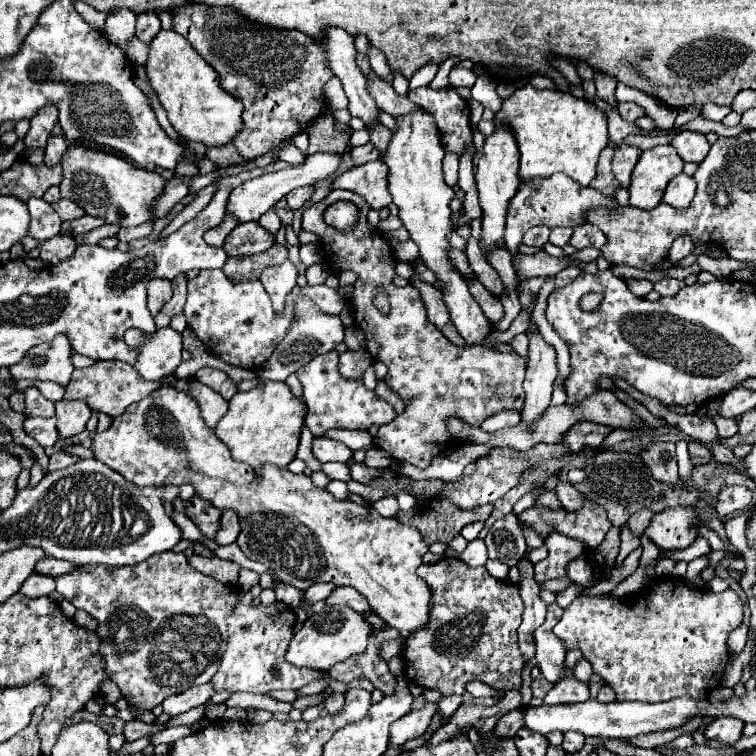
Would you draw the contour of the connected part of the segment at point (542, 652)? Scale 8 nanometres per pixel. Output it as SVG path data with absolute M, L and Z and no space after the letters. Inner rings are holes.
M558 603L548 605L546 621L534 633L534 639L536 639L536 661L538 661L538 667L540 667L542 675L550 683L558 683L564 677L564 671L566 671L566 665L564 665L566 647L552 633L554 625L560 621L560 615L562 615L562 607Z

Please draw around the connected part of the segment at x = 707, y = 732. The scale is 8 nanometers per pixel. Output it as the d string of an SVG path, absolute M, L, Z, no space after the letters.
M732 717L714 719L712 723L708 723L704 727L704 737L716 739L722 743L734 743L742 735L742 727L744 727L744 721L740 721L740 719L732 719Z

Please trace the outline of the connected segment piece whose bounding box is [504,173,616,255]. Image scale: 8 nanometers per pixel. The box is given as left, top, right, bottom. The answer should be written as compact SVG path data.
M564 173L550 175L548 179L532 179L524 181L518 187L516 197L508 203L508 215L506 215L506 235L504 241L512 255L518 253L518 245L522 243L522 235L536 225L546 227L578 227L584 223L584 213L598 205L616 205L616 199L604 199L600 191L594 191L592 187L580 187L576 181L572 181Z

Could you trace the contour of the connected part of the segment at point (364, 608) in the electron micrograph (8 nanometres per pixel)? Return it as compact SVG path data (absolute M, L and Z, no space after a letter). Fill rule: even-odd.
M336 587L334 593L326 599L326 603L328 605L348 605L358 613L374 613L368 601L360 593L356 593L352 587Z

